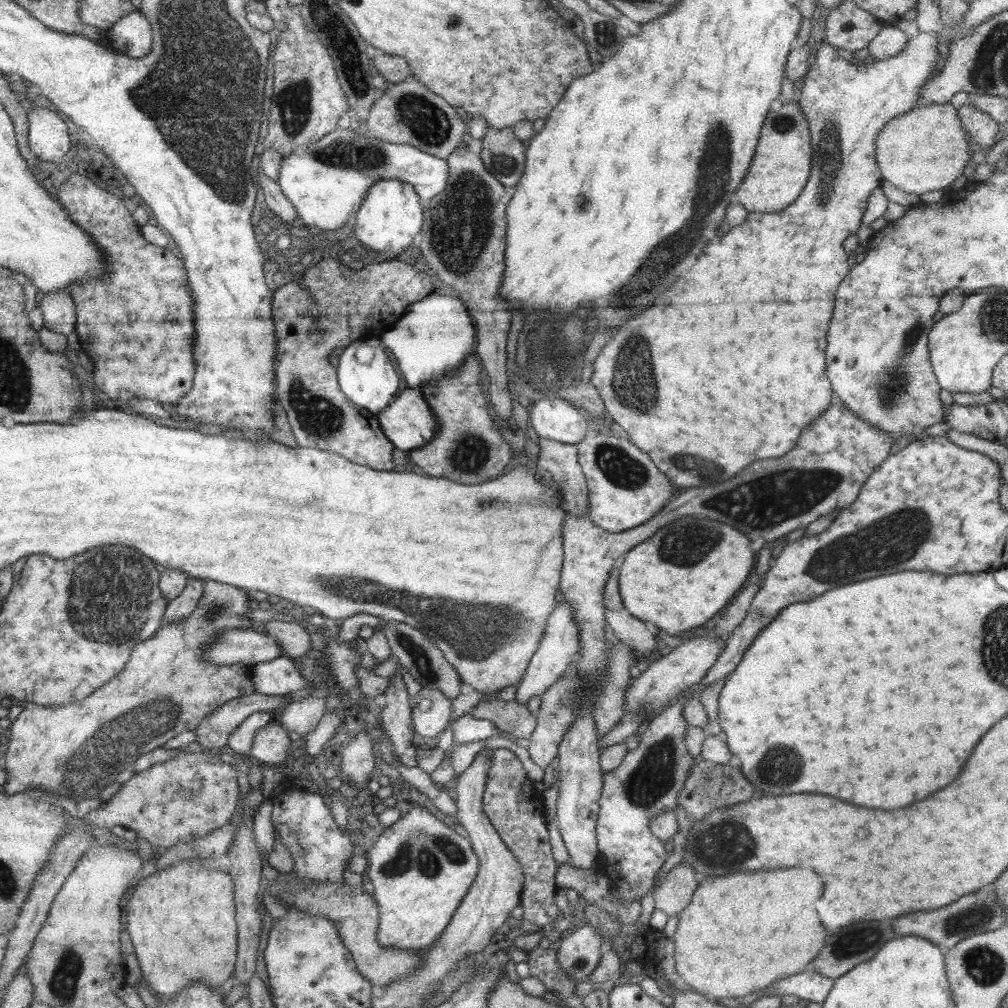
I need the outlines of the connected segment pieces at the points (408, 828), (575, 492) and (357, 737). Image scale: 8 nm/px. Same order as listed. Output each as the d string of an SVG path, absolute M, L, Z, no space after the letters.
M419 805L411 806L394 825L385 828L379 837L372 838L366 859L368 878L374 886L374 898L378 898L377 937L380 944L413 951L425 950L438 940L474 883L479 869L479 860L469 839L456 833Z
M540 438L541 451L537 462L538 472L548 470L563 488L563 499L559 504L567 514L581 516L587 513L589 494L585 474L577 461L577 445L558 443Z
M356 732L342 752L341 771L356 790L364 790L375 770L376 739L370 733Z

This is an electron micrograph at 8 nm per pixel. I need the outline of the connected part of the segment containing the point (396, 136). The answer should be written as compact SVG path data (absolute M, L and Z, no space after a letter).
M418 80L392 84L373 104L365 129L373 132L378 140L392 144L409 144L440 158L448 158L463 142L462 136L469 132L467 123L462 117L458 117L456 108Z

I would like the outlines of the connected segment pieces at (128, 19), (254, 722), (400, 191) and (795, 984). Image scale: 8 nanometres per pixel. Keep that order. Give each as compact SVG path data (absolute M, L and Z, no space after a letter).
M138 10L116 21L107 31L111 48L132 58L146 56L152 46L152 29L147 18Z
M266 711L253 712L248 718L245 718L228 737L227 746L234 753L243 755L244 758L250 759L250 749L252 749L253 738L261 728L264 728L276 715Z
M381 180L373 184L359 205L354 228L355 238L368 248L376 250L384 256L396 256L406 250L414 236L420 232L423 225L424 200L416 194L409 182L399 180Z
M804 970L798 974L775 980L762 991L768 996L782 997L784 994L792 994L809 1002L823 1003L834 983L835 979L826 978L819 972Z

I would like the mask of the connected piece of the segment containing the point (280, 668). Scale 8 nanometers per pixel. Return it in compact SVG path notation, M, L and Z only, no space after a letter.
M286 656L251 666L251 679L255 692L268 696L290 696L292 692L312 687L298 673L293 658Z

